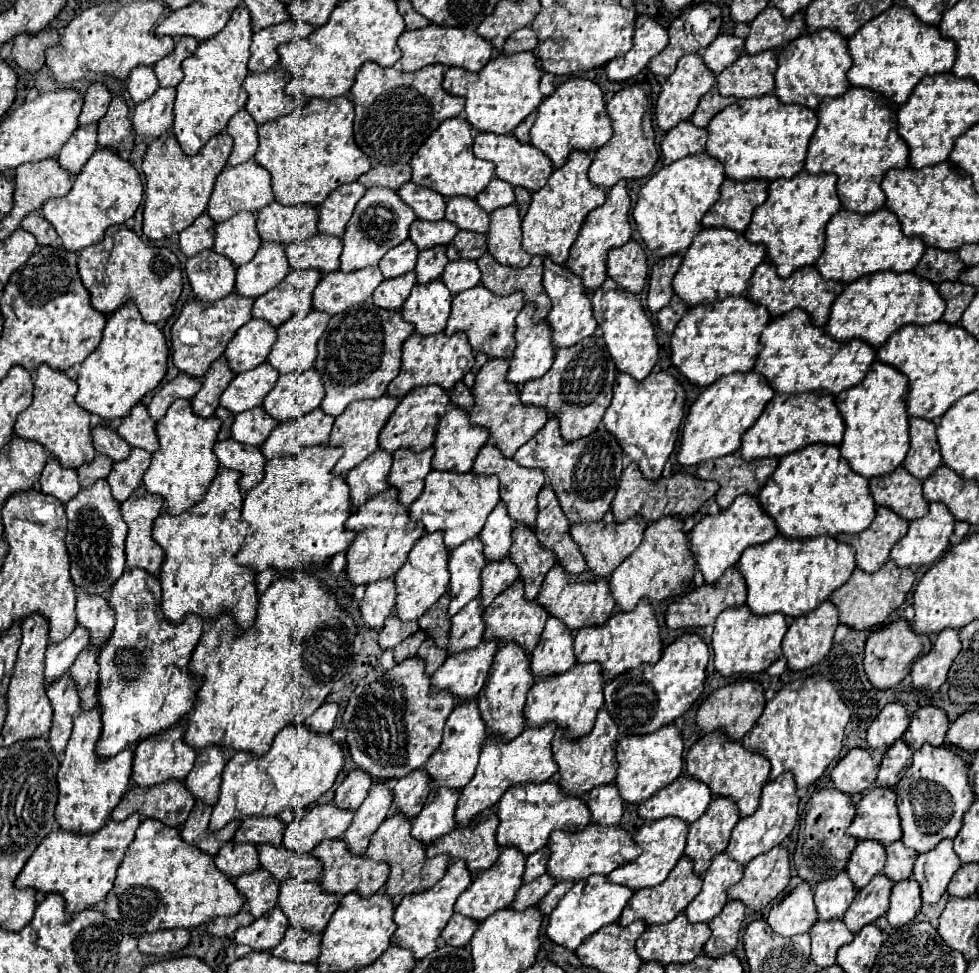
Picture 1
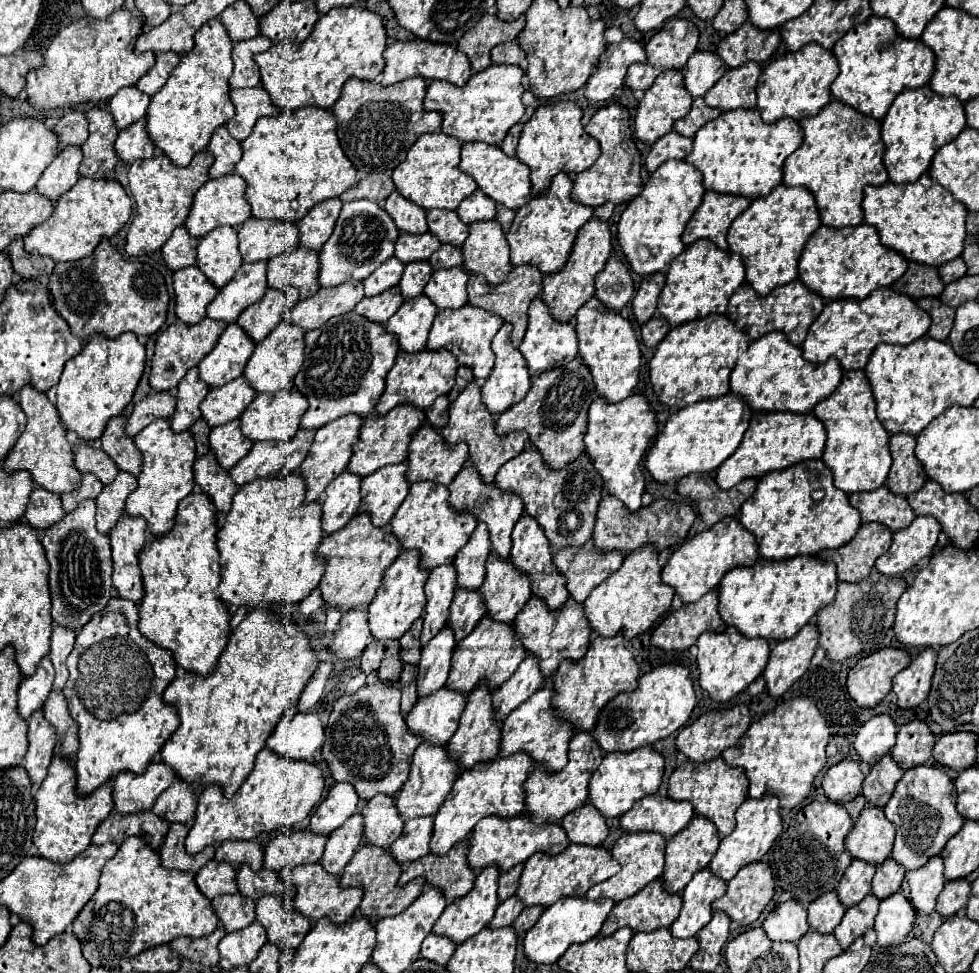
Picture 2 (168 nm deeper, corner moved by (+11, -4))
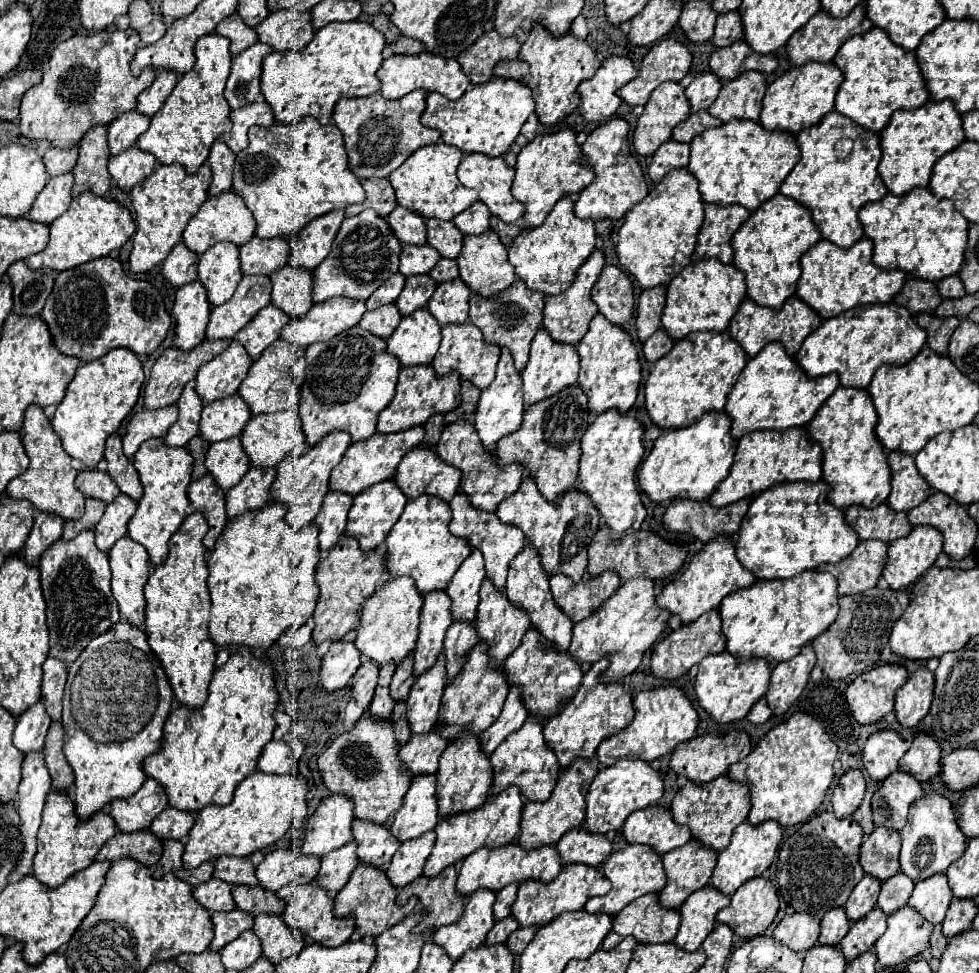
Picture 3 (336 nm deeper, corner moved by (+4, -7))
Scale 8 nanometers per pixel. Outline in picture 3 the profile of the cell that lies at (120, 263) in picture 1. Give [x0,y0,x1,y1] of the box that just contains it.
[42,257,170,361]

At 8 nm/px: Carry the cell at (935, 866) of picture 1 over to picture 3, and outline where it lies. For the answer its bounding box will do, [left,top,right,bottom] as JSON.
[908,873,952,925]

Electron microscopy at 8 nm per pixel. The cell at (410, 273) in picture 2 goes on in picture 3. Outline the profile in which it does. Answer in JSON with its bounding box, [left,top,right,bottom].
[396,275,436,317]

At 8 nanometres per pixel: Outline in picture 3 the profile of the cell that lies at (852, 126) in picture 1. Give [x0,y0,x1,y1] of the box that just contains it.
[780,111,888,249]

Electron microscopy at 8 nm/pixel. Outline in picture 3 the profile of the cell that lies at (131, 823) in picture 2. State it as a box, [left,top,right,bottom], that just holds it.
[96,831,162,867]

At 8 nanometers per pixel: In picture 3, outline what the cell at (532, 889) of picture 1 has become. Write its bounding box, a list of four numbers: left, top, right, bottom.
[486,917,518,945]

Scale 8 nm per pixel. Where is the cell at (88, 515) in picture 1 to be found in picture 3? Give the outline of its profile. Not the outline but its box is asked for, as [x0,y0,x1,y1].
[40,531,118,665]

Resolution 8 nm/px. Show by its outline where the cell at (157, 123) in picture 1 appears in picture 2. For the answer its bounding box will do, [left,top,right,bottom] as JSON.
[115,118,155,162]

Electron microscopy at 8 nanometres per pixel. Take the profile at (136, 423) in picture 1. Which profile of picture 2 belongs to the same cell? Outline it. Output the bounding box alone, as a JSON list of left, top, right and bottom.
[101,416,143,476]

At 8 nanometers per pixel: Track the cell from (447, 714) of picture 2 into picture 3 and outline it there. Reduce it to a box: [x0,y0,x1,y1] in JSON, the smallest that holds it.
[400,729,448,777]

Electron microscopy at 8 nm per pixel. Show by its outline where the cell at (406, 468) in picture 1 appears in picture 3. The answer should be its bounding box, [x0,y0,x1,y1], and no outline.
[344,479,408,551]

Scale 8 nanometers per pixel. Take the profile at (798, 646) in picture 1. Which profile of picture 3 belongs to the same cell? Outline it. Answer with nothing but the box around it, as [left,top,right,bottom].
[764,643,816,715]

